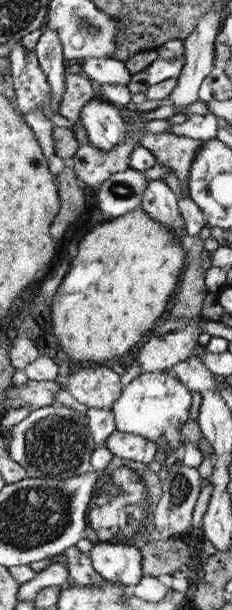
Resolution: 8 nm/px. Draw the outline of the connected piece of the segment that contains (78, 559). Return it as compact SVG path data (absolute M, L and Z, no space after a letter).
M72 546L65 551L68 563L66 565L69 577L71 580L70 585L89 586L102 586L104 579L93 568L90 555L87 552L81 552L76 546Z

